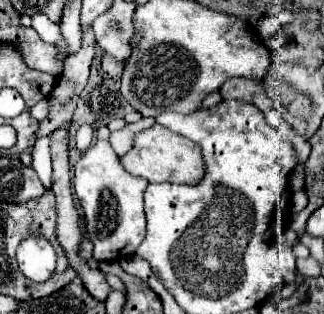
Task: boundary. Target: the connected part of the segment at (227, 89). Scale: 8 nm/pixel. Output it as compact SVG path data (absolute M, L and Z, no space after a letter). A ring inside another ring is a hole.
M231 78L221 86L221 96L225 100L243 100L259 108L263 114L273 108L273 102L269 100L263 82L251 82L247 78Z

